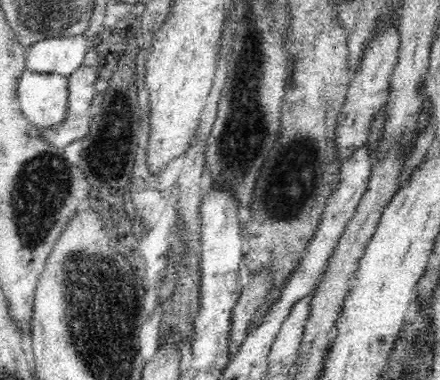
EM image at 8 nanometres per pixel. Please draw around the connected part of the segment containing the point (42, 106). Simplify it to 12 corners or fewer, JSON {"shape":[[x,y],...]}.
{"shape":[[26,69],[17,99],[39,128],[67,113],[67,78]]}

